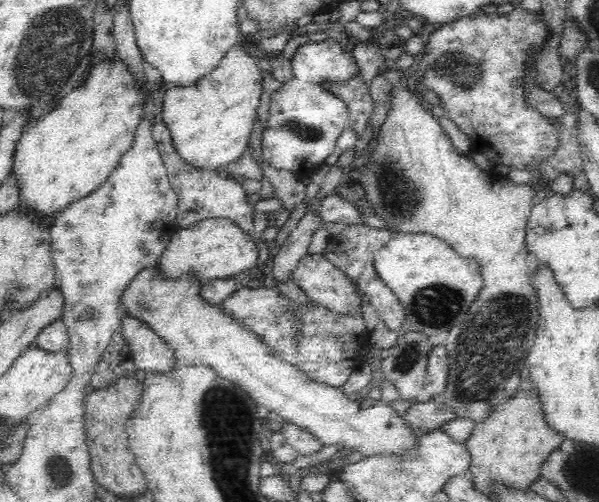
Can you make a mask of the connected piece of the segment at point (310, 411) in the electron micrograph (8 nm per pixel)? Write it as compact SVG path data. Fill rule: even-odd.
M158 264L150 268L144 268L127 285L123 298L124 309L132 313L138 319L144 321L162 340L173 350L175 362L180 364L204 364L216 370L220 377L245 389L251 396L254 404L264 412L274 412L285 424L293 424L305 430L323 446L338 446L346 448L348 452L360 454L361 458L372 458L372 456L406 456L416 446L420 436L415 429L410 427L400 413L396 412L389 403L376 401L370 408L362 408L359 398L350 400L342 388L336 388L326 383L314 380L306 372L303 372L294 364L282 361L274 355L274 351L264 343L260 335L254 333L248 325L236 319L228 309L223 308L223 303L211 304L203 298L203 284L195 272L186 272L175 279L164 277Z

